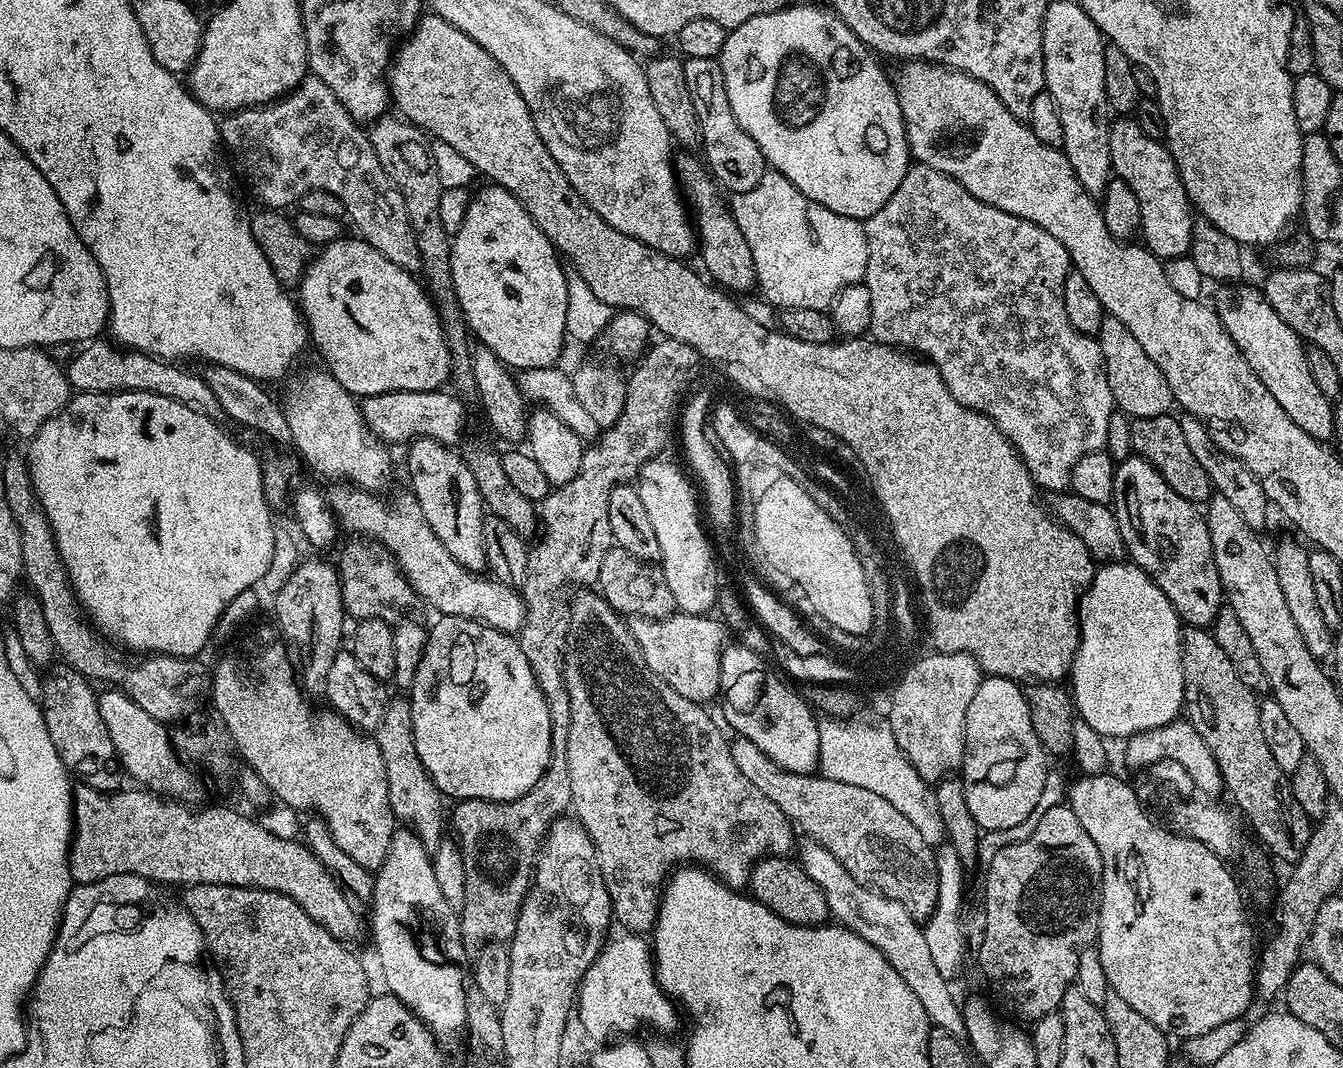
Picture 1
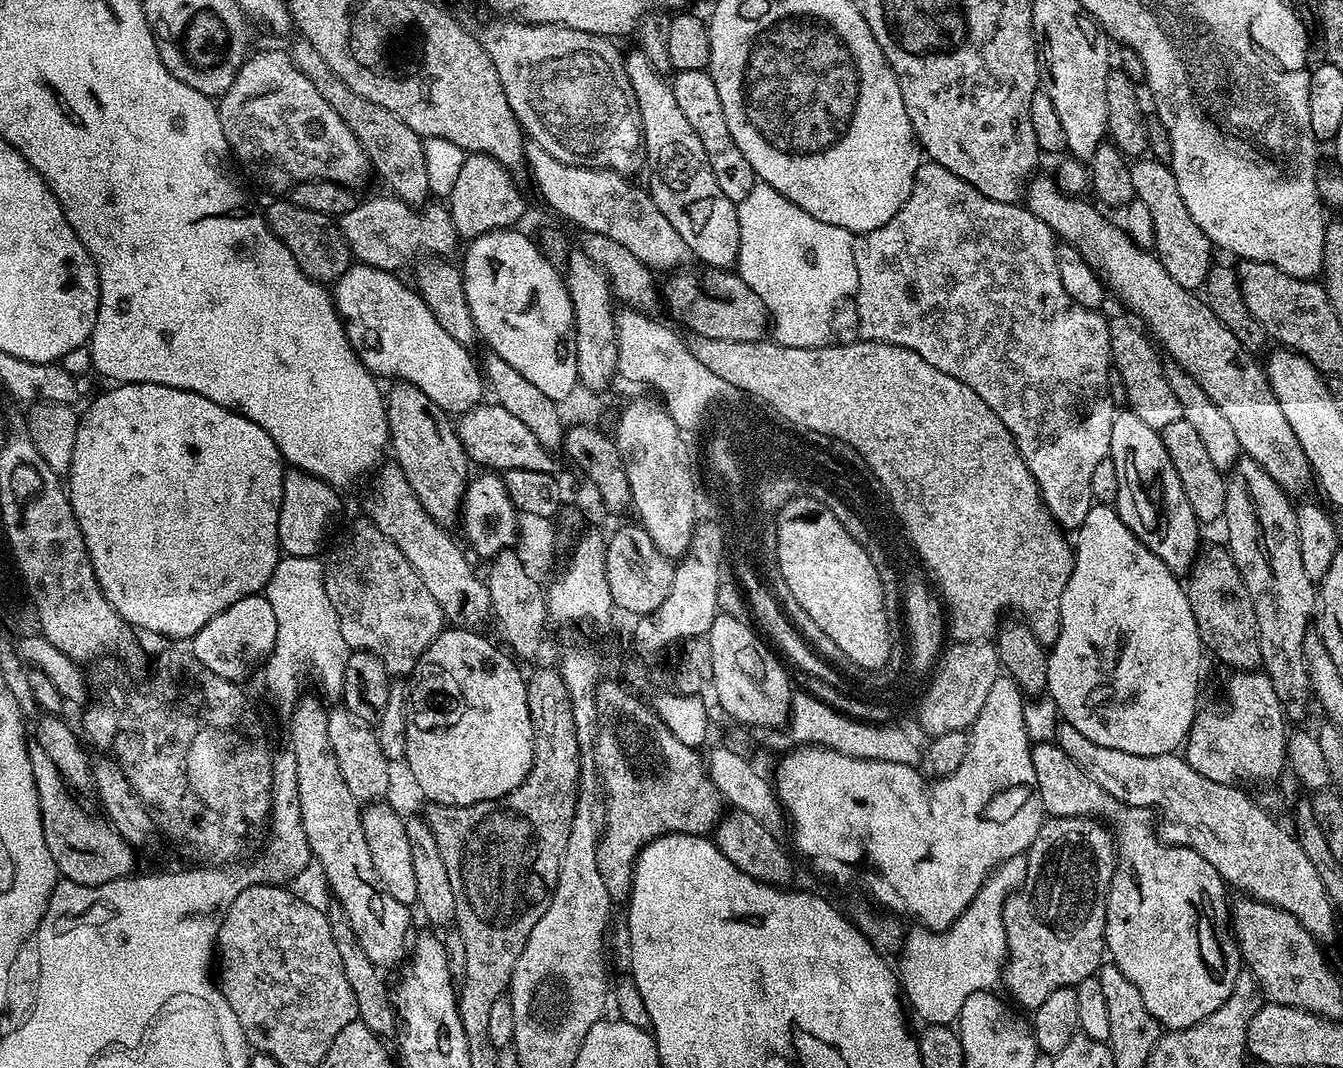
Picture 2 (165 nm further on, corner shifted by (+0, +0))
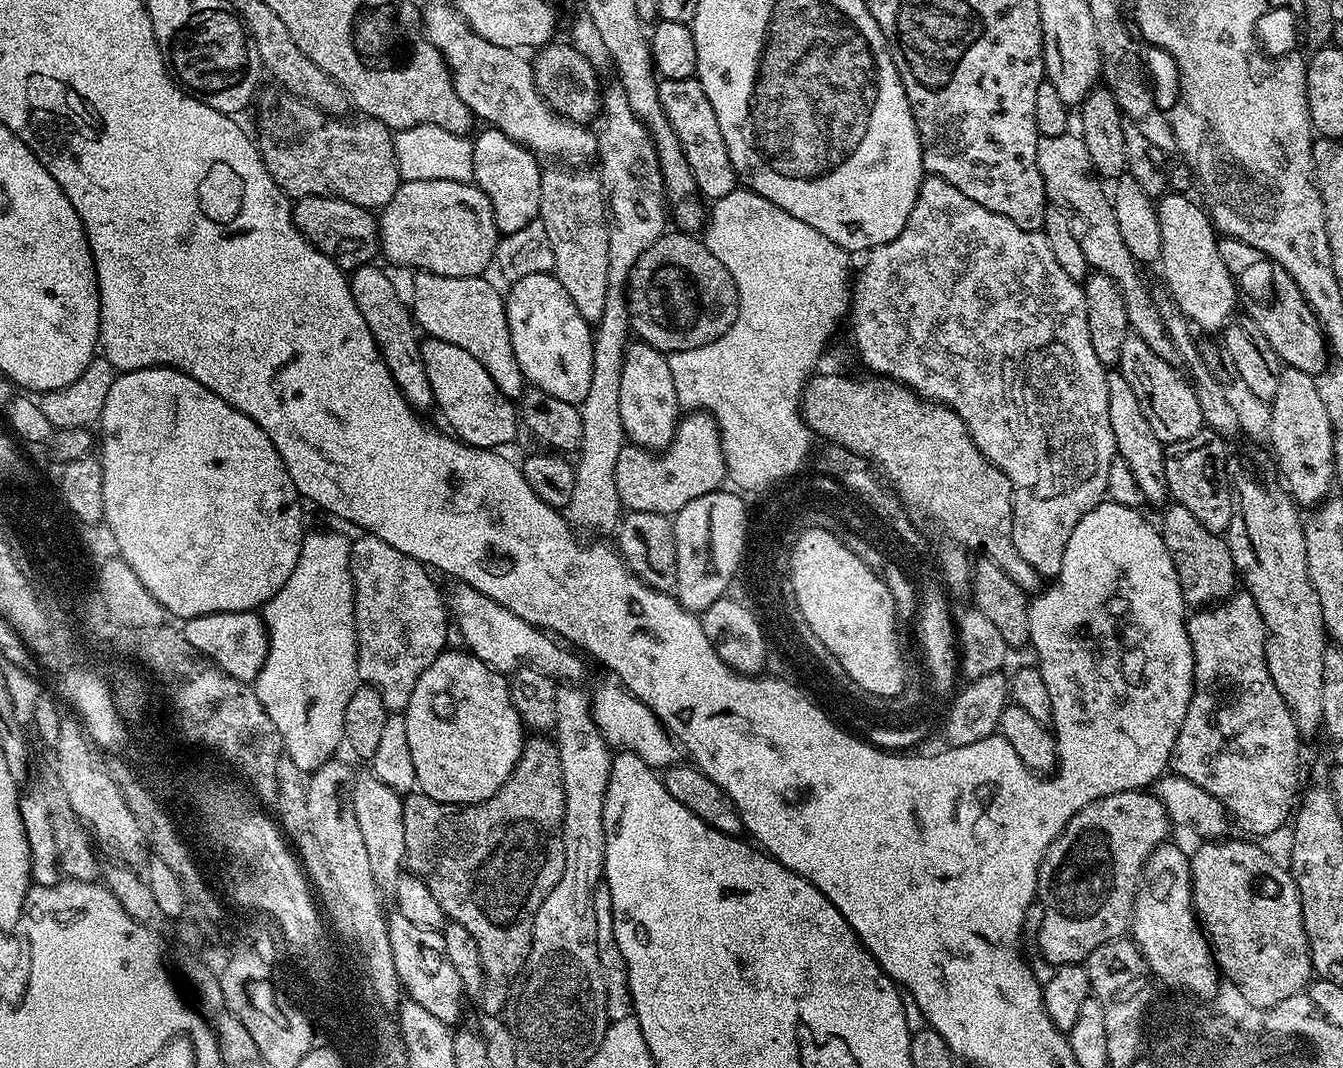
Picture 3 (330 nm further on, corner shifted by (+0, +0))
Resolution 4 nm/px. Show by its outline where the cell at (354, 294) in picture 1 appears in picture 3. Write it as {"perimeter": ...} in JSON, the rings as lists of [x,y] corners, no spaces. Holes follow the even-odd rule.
{"perimeter":[[[431,338],[421,343],[420,349],[422,362],[426,366],[426,378],[430,378],[430,390],[434,390],[435,407],[440,407],[445,422],[449,424],[447,427],[459,439],[472,448],[496,450],[501,447],[499,444],[508,444],[515,438],[516,426],[518,428],[517,405],[502,394],[498,386],[494,386],[494,378],[486,374],[478,358],[466,354],[462,346]]]}

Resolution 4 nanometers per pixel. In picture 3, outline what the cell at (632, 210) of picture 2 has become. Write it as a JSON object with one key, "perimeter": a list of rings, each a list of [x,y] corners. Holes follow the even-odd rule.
{"perimeter":[[[432,4],[423,9],[422,31],[448,61],[454,90],[477,121],[485,120],[485,125],[502,130],[502,134],[514,138],[514,142],[548,162],[584,166],[591,156],[593,159],[597,155],[597,133],[587,132],[584,129],[587,127],[581,123],[553,112],[538,90],[533,65],[529,61],[527,64],[517,49],[486,42],[486,38],[474,34],[472,27],[453,7],[448,5],[447,8],[444,4]]]}

